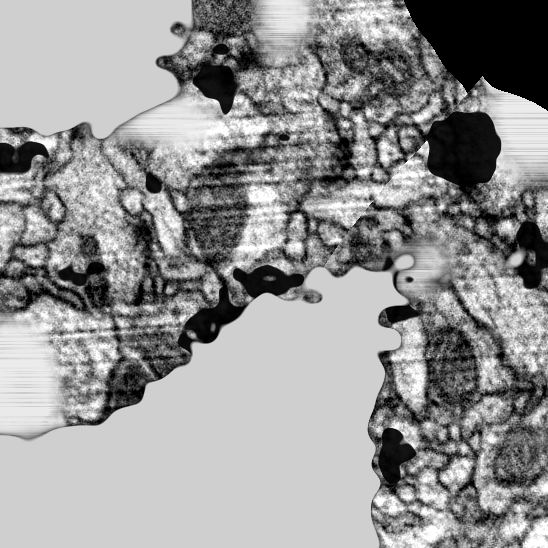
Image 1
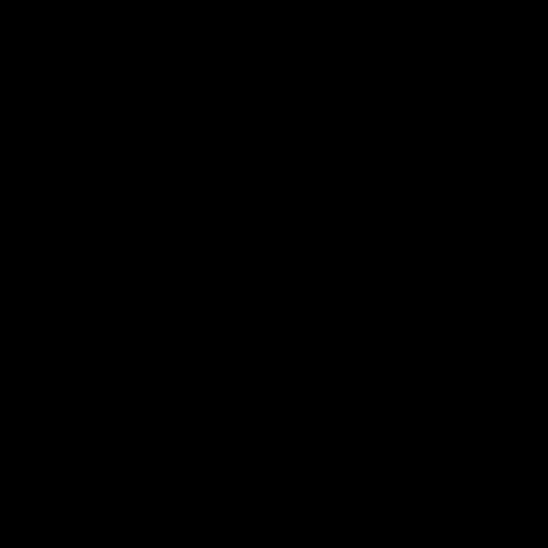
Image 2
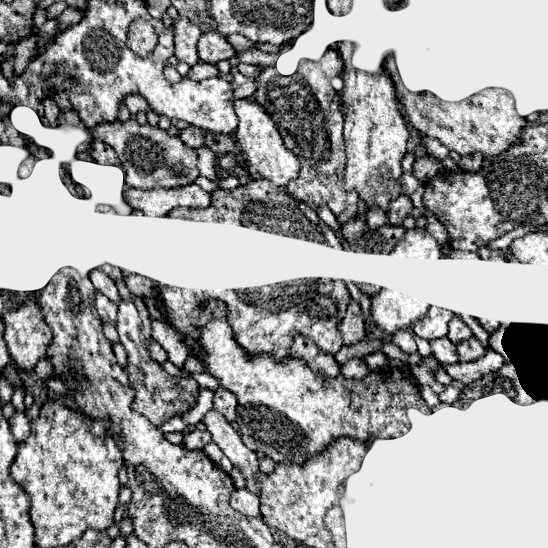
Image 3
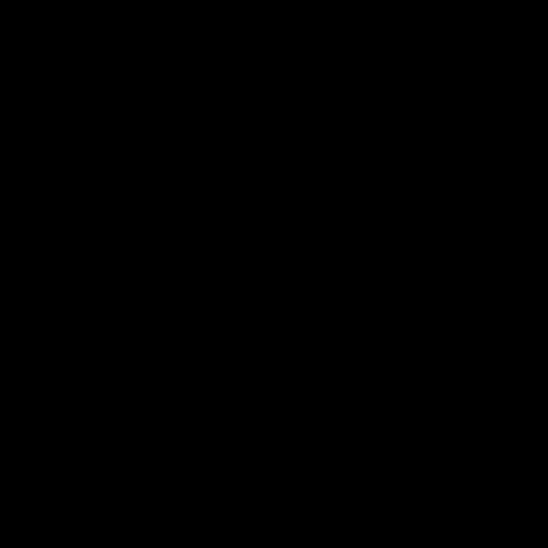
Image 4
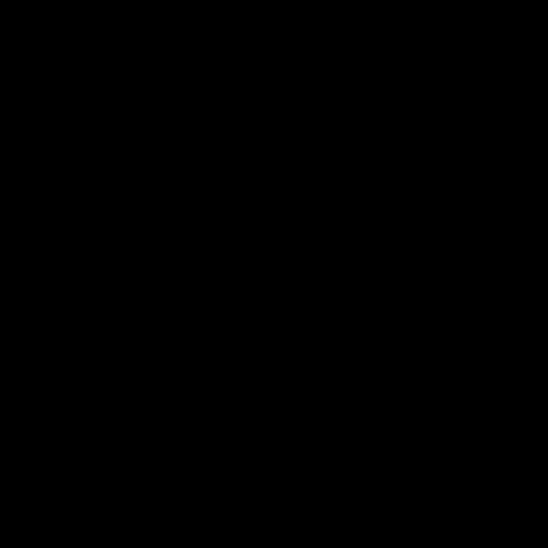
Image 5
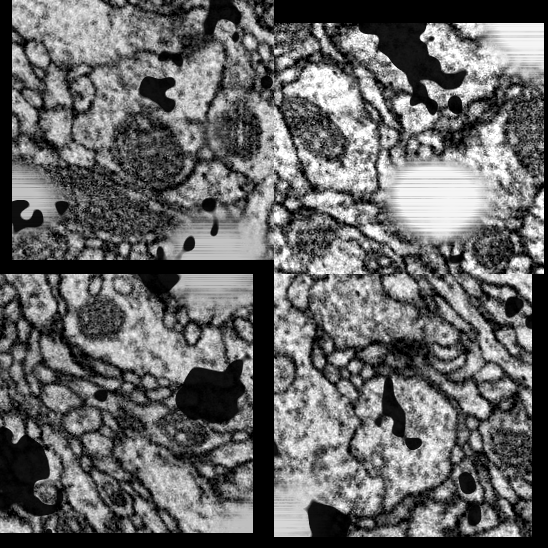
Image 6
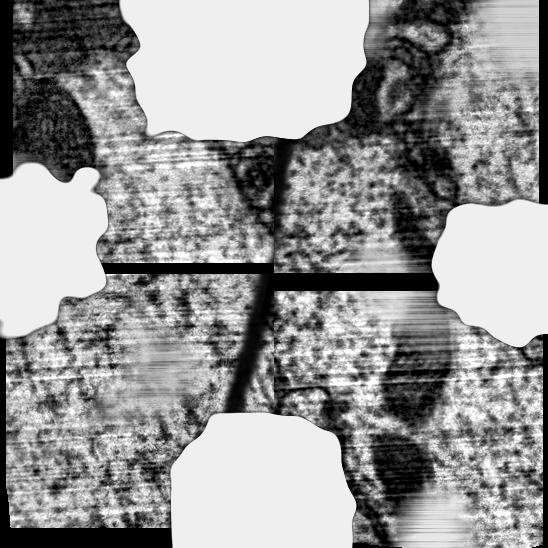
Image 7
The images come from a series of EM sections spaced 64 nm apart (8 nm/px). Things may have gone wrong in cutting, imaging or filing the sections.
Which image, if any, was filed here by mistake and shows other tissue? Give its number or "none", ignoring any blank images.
7

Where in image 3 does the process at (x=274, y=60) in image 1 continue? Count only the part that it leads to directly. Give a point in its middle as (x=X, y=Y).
(x=288, y=414)

